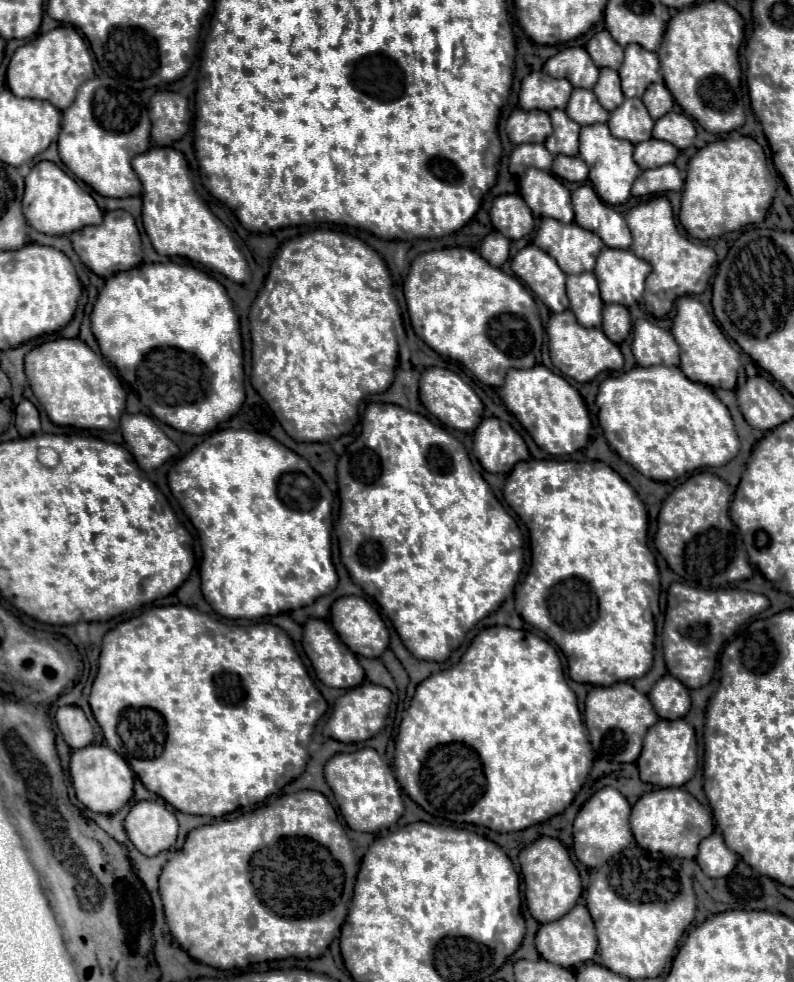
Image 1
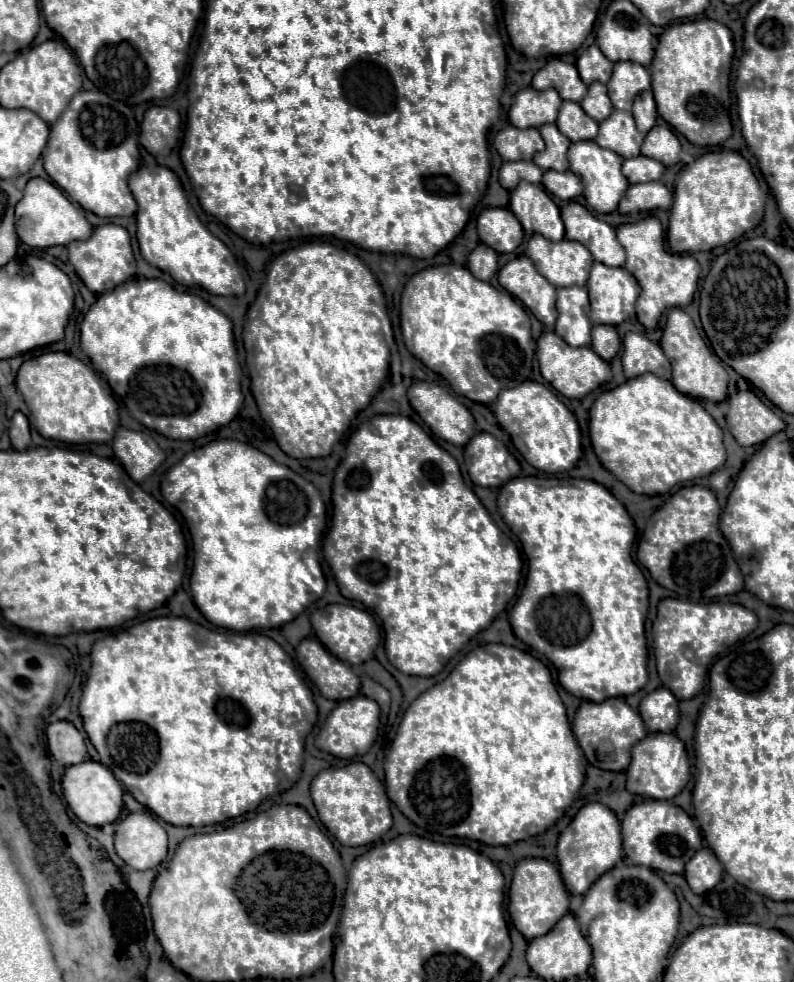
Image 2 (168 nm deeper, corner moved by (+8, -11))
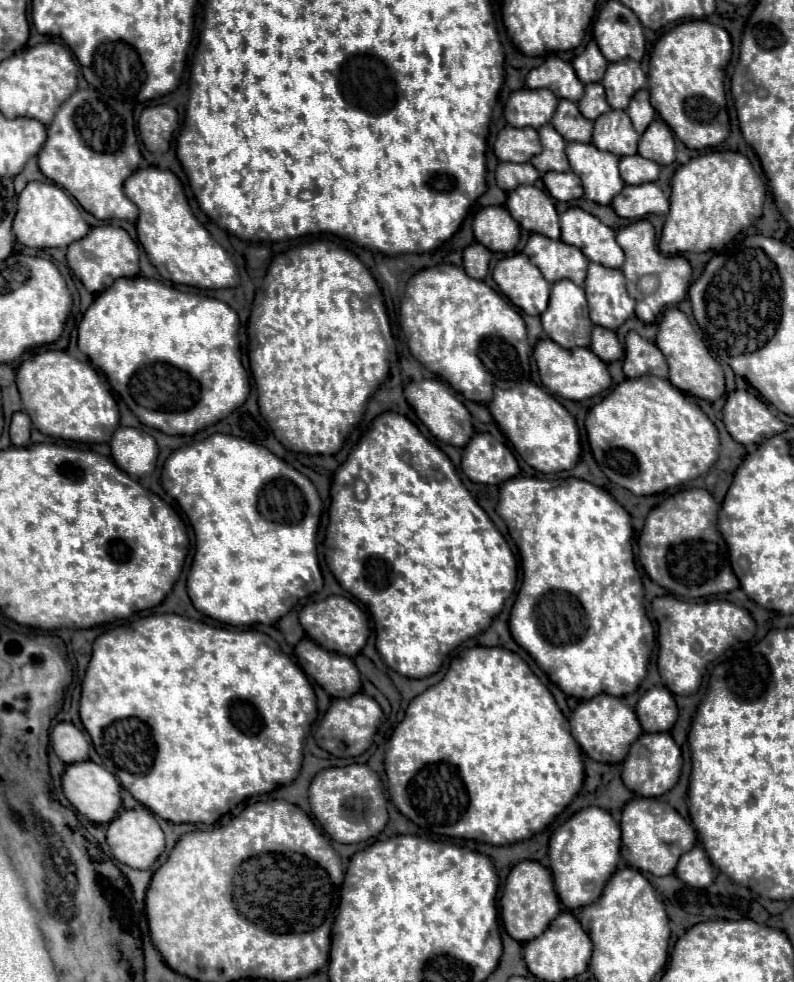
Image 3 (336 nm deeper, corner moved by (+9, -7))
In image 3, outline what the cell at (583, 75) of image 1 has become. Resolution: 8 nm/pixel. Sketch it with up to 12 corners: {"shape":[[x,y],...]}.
{"shape":[[555,55],[529,71],[525,87],[547,87],[559,99],[583,97],[571,63]]}

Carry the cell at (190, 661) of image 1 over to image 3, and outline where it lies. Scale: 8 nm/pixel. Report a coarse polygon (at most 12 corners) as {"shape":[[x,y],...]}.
{"shape":[[269,635],[97,637],[95,751],[171,823],[291,783],[317,718]]}

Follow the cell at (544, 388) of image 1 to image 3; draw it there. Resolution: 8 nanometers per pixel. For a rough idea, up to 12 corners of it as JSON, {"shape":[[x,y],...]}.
{"shape":[[535,383],[495,389],[489,411],[541,473],[577,465],[575,419]]}

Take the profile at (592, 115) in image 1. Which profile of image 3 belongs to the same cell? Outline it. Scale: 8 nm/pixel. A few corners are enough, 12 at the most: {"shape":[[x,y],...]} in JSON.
{"shape":[[559,101],[551,125],[567,141],[589,143],[593,123]]}

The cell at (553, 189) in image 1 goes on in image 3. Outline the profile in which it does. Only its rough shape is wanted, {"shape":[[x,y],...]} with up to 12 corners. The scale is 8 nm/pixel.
{"shape":[[519,185],[505,207],[525,231],[559,239],[545,191]]}

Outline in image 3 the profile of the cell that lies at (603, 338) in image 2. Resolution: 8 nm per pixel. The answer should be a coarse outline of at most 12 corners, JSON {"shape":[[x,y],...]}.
{"shape":[[593,327],[591,351],[605,363],[623,357],[615,333]]}

